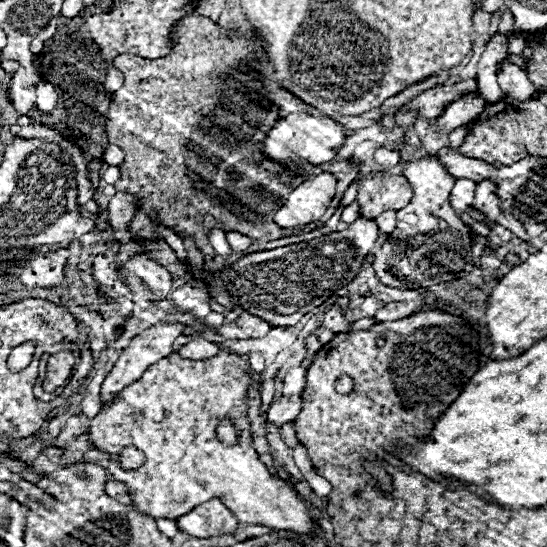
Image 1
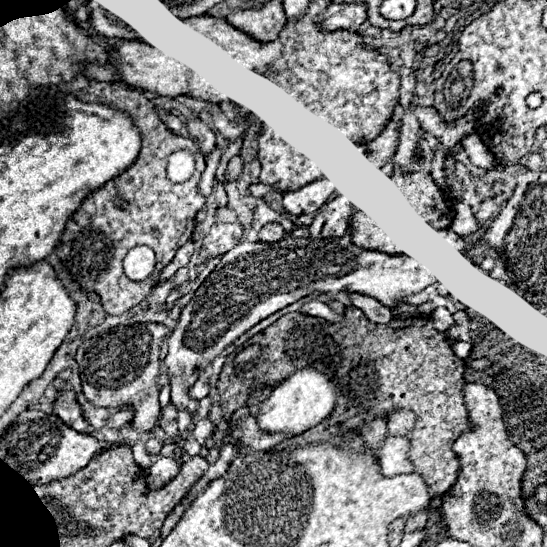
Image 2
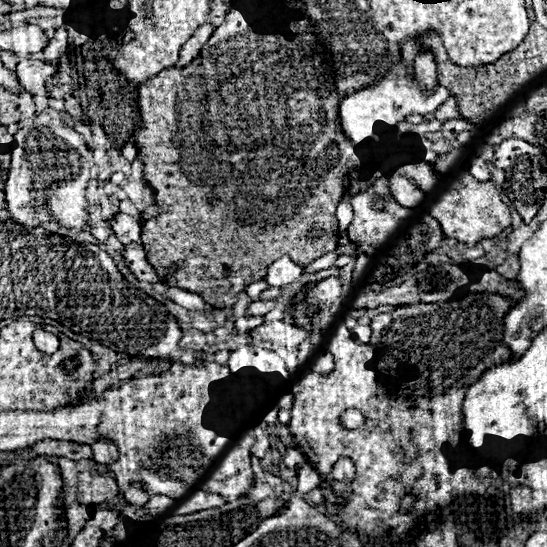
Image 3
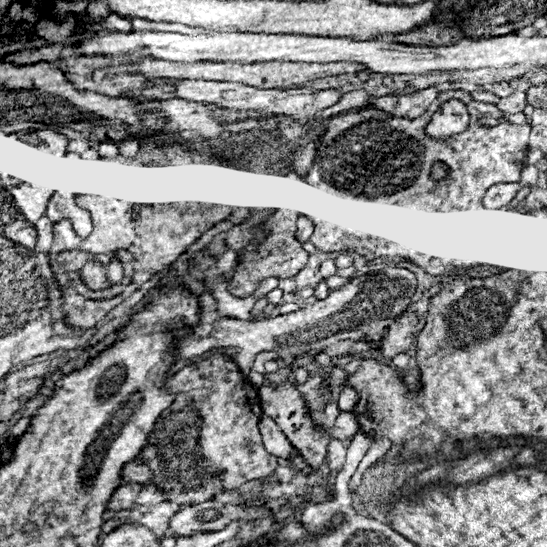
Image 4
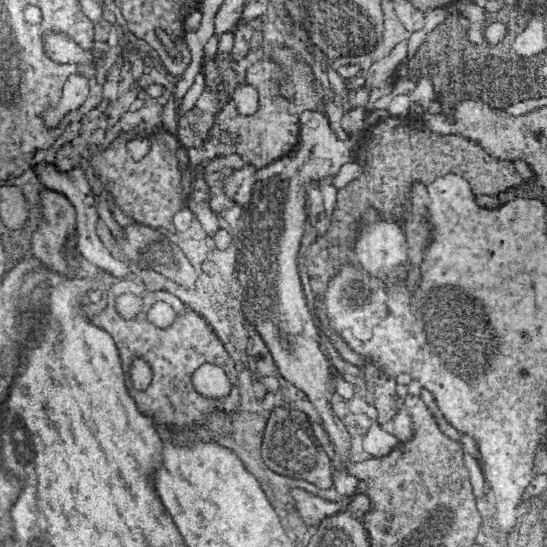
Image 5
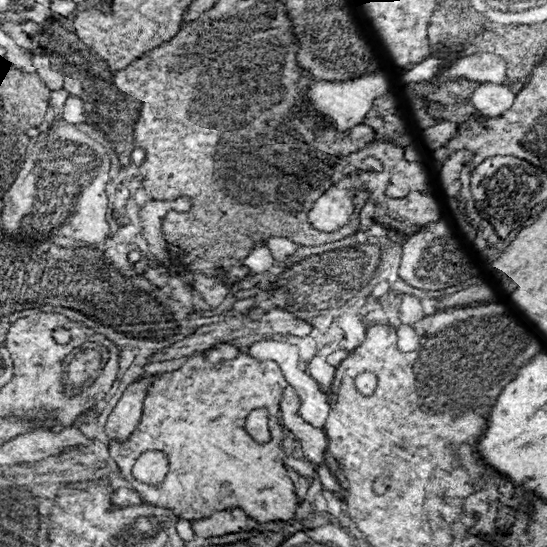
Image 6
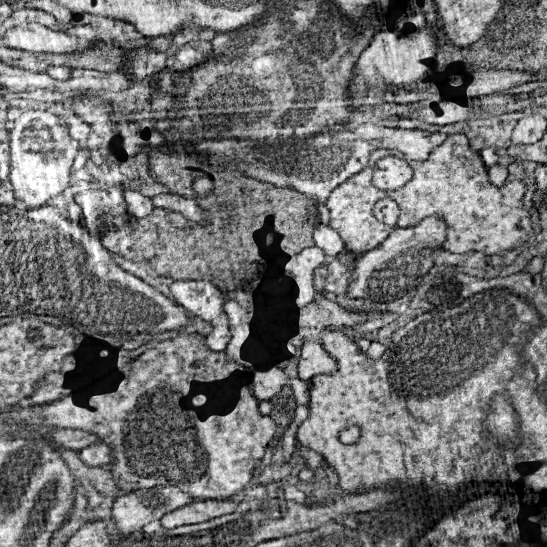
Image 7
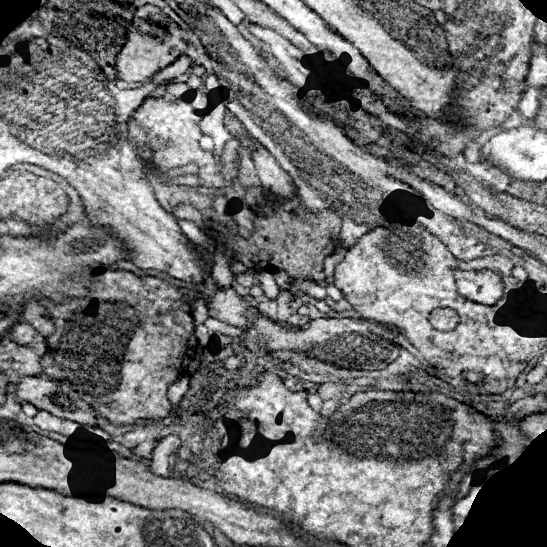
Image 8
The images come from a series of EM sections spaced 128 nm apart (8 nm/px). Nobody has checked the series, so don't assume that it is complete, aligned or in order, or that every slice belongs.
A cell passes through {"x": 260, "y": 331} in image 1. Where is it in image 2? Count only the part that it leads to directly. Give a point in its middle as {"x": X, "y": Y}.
{"x": 272, "y": 233}

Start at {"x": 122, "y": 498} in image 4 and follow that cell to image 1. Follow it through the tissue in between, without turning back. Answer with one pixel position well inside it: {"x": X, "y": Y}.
{"x": 155, "y": 343}

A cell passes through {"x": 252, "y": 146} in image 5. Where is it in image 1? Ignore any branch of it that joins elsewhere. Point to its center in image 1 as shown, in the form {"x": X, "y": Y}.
{"x": 155, "y": 274}

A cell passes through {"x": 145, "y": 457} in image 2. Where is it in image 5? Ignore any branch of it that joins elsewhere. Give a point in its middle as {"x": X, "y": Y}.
{"x": 378, "y": 444}

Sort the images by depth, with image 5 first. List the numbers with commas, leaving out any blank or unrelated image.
5, 2, 1, 6, 3, 7, 8, 4

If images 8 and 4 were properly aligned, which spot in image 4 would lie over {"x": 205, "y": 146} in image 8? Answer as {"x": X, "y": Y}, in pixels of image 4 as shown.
{"x": 136, "y": 236}

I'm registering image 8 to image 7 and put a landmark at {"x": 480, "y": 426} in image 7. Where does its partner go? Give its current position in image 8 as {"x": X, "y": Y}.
{"x": 359, "y": 516}

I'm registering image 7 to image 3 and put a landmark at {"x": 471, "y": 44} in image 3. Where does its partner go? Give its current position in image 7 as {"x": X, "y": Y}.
{"x": 457, "y": 31}

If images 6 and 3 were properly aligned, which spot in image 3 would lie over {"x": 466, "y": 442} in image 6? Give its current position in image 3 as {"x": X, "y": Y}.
{"x": 429, "y": 431}

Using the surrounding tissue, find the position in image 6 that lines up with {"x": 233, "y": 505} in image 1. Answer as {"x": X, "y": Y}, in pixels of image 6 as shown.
{"x": 254, "y": 510}

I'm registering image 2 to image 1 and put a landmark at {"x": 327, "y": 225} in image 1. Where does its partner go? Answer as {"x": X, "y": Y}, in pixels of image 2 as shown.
{"x": 229, "y": 349}

